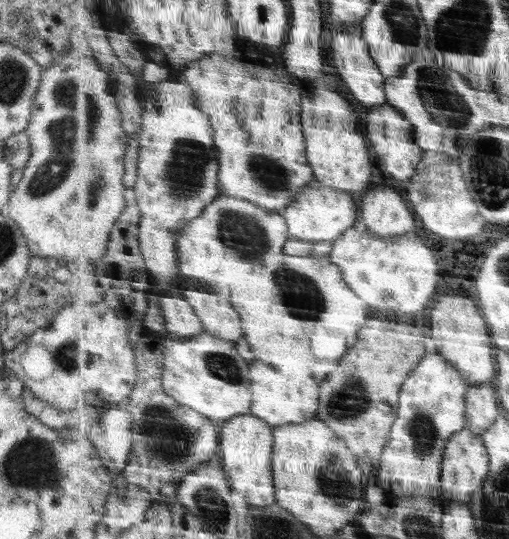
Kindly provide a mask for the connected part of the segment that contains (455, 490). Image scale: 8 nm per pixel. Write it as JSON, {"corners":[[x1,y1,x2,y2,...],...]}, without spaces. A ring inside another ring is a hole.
{"corners":[[469,429,458,432,450,438,445,451,443,463,443,493,452,502,470,504,474,501,474,494,485,487,490,475,491,455,482,434]]}

